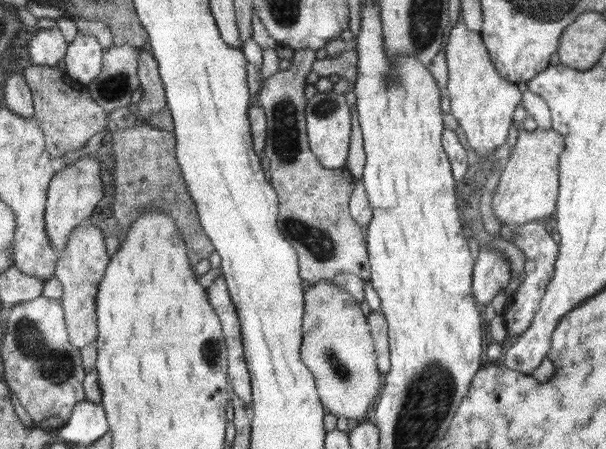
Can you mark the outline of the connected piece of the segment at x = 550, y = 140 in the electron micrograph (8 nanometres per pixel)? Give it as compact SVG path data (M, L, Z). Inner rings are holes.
M520 128L504 169L500 172L497 188L491 199L491 209L501 226L519 226L526 222L543 222L555 213L558 187L558 156L563 151L563 137L554 129L532 131Z

